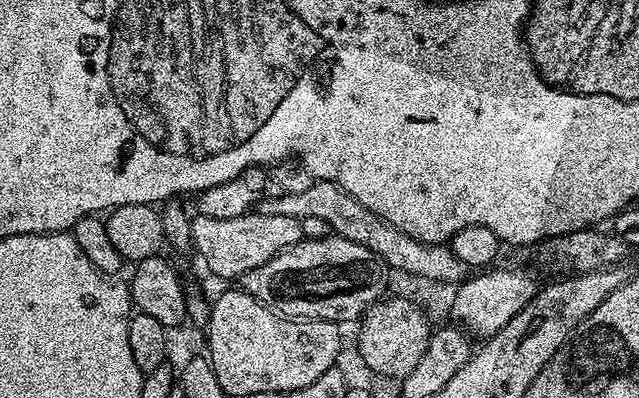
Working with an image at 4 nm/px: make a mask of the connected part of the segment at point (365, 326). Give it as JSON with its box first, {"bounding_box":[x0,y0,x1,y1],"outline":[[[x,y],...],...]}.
{"bounding_box":[357,297,431,381],"outline":[[[382,297],[370,305],[359,320],[357,351],[361,359],[377,375],[401,381],[423,358],[431,334],[429,319],[422,308],[407,297]]]}

